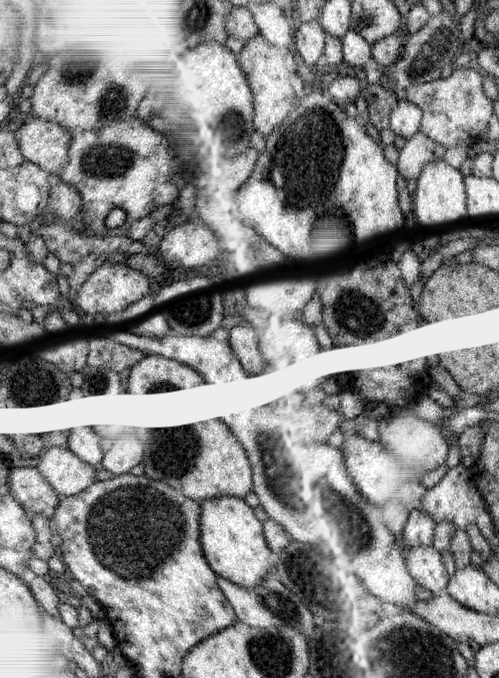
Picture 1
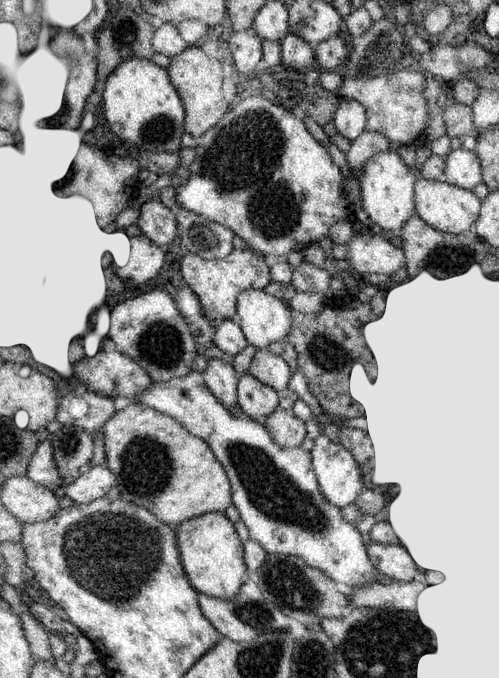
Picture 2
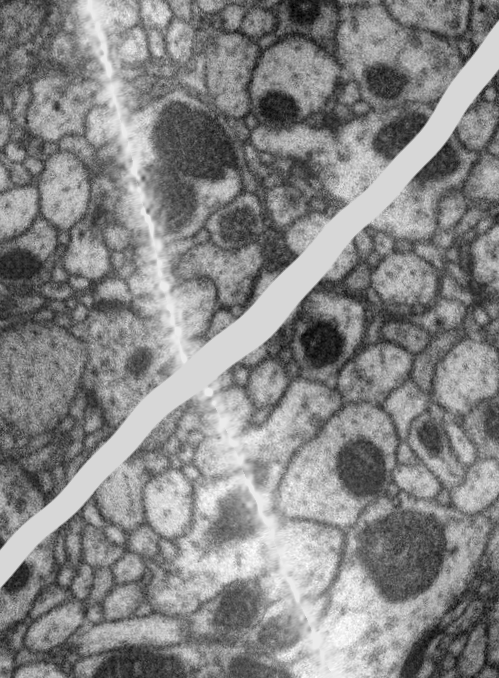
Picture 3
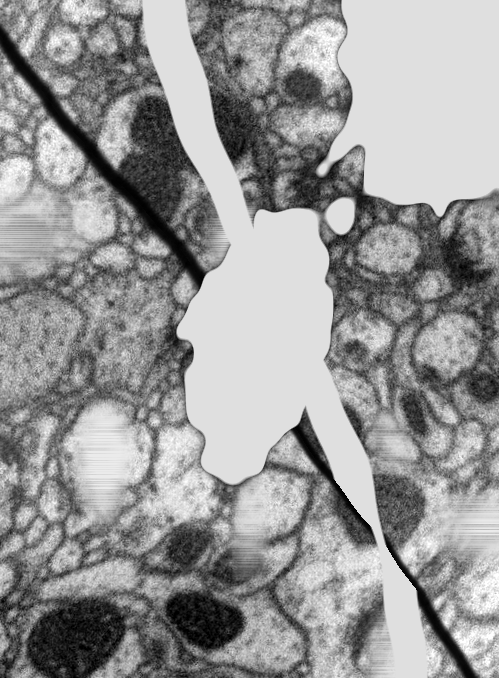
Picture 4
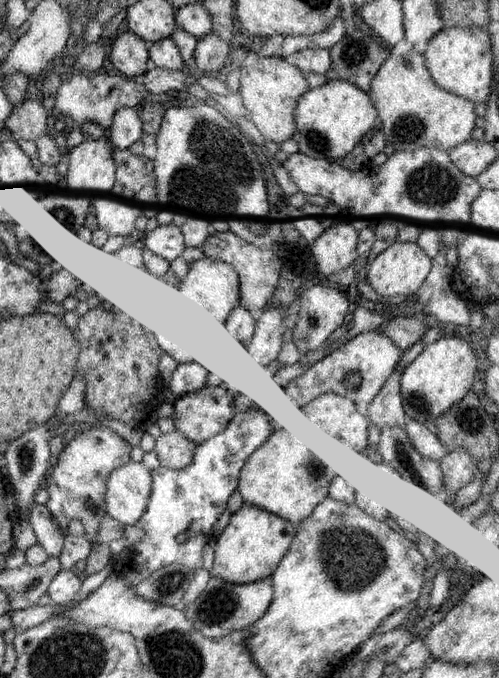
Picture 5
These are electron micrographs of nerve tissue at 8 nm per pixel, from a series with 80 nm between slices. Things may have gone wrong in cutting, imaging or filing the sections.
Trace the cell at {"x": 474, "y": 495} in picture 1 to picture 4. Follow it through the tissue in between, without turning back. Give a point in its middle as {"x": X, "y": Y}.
{"x": 56, "y": 504}

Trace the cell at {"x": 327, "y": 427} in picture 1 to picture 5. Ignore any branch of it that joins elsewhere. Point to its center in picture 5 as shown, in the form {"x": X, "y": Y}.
{"x": 174, "y": 452}

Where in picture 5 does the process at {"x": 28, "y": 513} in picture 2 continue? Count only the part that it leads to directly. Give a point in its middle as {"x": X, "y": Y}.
{"x": 458, "y": 469}

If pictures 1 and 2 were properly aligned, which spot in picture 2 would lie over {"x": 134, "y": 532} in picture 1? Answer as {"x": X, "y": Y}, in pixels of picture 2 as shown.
{"x": 117, "y": 561}

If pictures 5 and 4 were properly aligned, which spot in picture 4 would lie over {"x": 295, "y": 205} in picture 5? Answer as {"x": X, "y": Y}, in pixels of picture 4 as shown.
{"x": 278, "y": 159}

